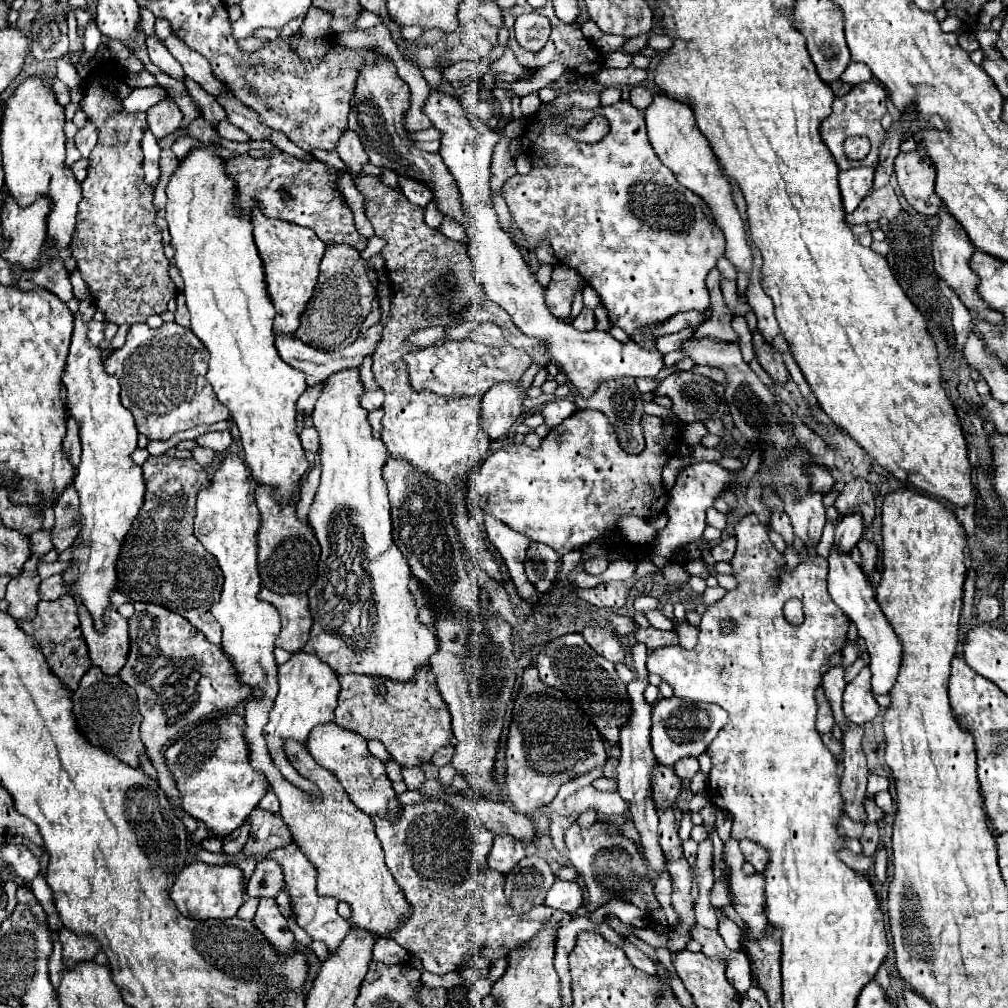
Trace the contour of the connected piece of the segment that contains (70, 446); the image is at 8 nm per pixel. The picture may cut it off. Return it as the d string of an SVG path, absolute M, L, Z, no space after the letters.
M70 417L68 419L68 433L64 437L64 451L70 453L70 459L72 459L74 465L78 465L78 459L80 459L80 443L78 443L78 431L80 431L80 427L78 425L80 423L74 417Z

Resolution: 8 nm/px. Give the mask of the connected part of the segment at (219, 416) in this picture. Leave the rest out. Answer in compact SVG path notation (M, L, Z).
M138 323L138 325L130 327L124 347L116 349L104 361L104 367L112 375L116 375L116 379L120 381L122 405L126 409L130 409L130 413L134 415L138 431L142 435L146 435L148 439L166 441L178 431L192 429L196 425L212 425L212 423L218 423L218 421L224 421L230 417L230 413L226 411L226 407L222 407L222 403L218 403L214 389L206 381L208 359L210 359L210 355L206 351L204 343L198 341L190 329L186 329L178 323L164 323L160 329L150 329L146 323L142 323L142 325Z

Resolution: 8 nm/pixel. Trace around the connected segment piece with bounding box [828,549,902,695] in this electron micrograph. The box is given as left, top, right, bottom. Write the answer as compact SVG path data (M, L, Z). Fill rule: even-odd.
M832 549L832 555L828 559L830 563L830 573L828 573L828 591L830 597L834 599L834 603L848 613L848 617L852 619L852 623L858 627L858 635L866 641L866 651L870 653L872 661L870 661L870 669L872 669L872 691L878 695L886 695L898 675L900 669L900 659L902 659L902 645L892 629L892 625L888 623L888 619L884 617L882 609L878 607L876 599L874 599L874 587L866 581L862 569L852 561L850 555L842 555L836 549Z

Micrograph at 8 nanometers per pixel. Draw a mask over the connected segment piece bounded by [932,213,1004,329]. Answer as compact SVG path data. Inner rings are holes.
M938 213L938 225L934 227L934 233L932 233L932 255L934 255L934 269L938 273L938 277L958 295L958 299L966 305L966 309L970 311L970 315L974 319L980 319L980 321L986 321L986 323L992 323L996 325L998 329L1004 327L1004 317L998 315L998 311L990 309L982 299L978 299L978 275L970 269L970 257L974 253L974 245L970 243L966 231L962 229L962 225L948 213Z

